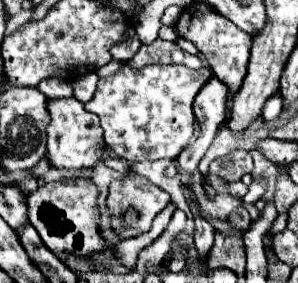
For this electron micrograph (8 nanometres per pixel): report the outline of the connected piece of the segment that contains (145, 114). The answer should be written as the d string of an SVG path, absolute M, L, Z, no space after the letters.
M149 65L143 69L123 67L119 73L99 79L97 91L93 99L85 103L85 109L99 117L101 127L105 131L105 143L119 157L135 163L155 159L177 159L177 155L183 151L183 145L193 135L195 125L193 99L199 93L199 89L209 81L209 77L211 73L205 67L201 69L189 69L185 65Z

